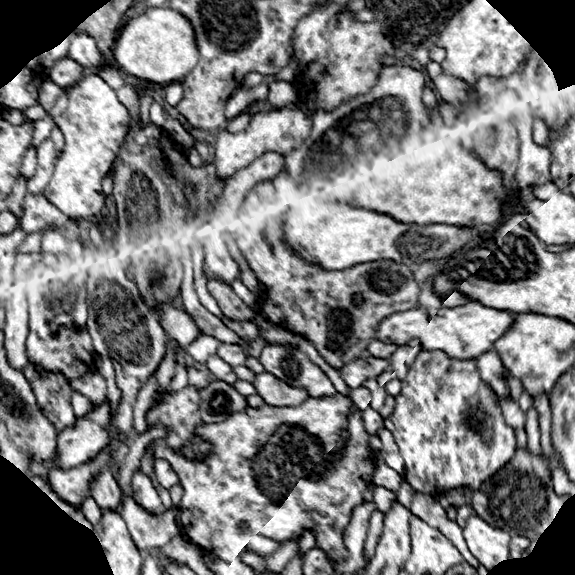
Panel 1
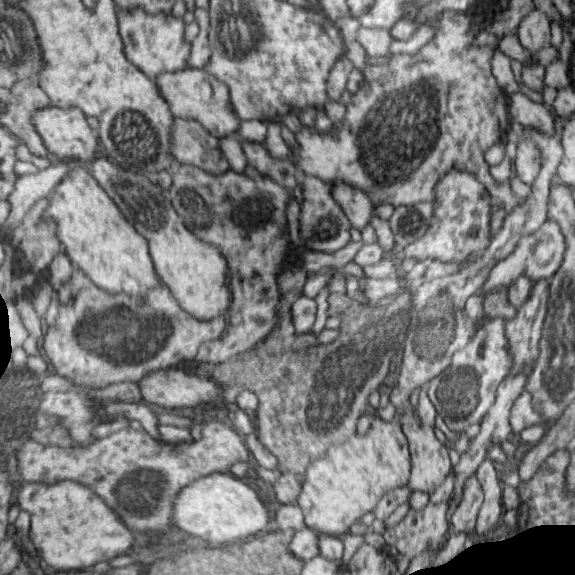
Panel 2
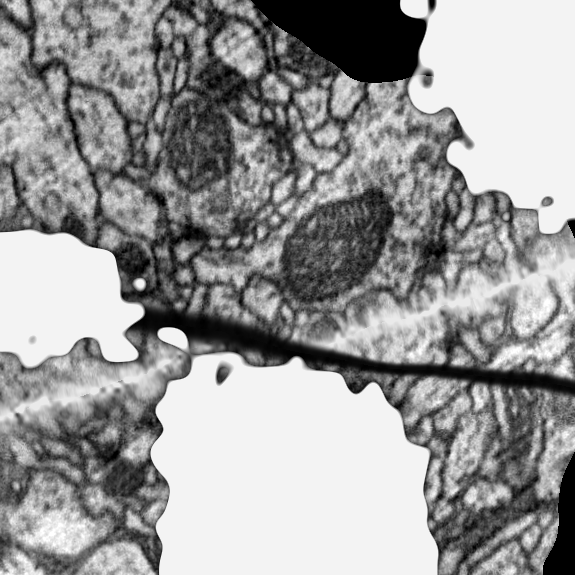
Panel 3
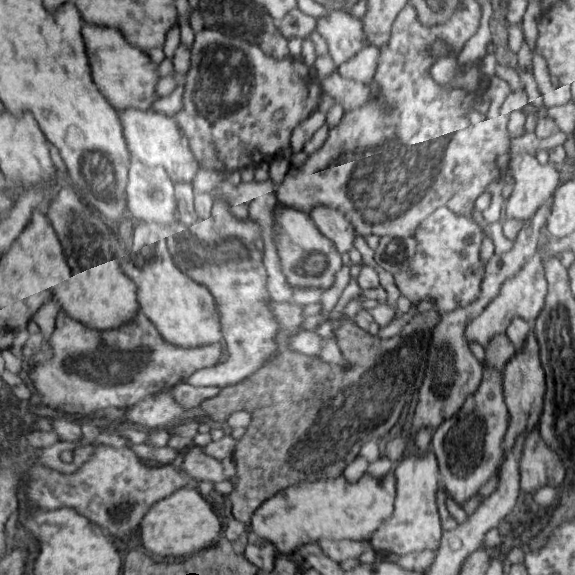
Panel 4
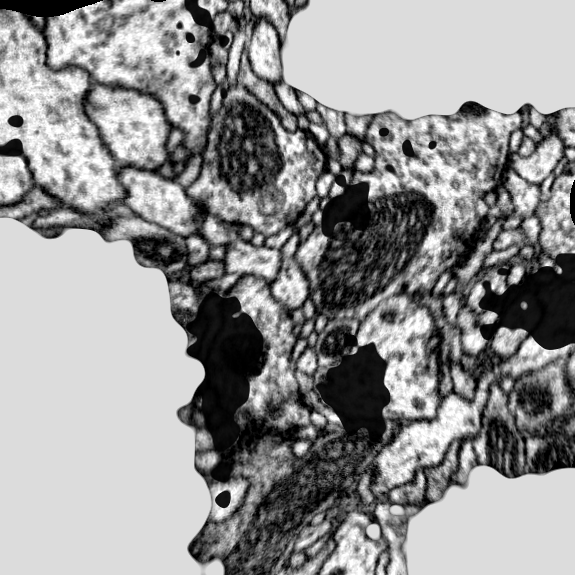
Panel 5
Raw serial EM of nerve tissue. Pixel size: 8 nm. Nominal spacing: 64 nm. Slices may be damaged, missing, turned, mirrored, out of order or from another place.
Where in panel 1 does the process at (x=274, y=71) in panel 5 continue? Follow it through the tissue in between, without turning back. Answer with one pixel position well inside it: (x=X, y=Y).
(x=489, y=548)

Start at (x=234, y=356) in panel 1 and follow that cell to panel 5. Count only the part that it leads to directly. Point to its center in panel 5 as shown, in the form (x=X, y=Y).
(x=308, y=363)

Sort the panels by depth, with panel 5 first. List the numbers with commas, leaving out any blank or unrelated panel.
5, 3, 4, 2, 1

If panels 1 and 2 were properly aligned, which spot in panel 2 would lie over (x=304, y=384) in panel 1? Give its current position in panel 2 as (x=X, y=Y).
(x=335, y=200)

